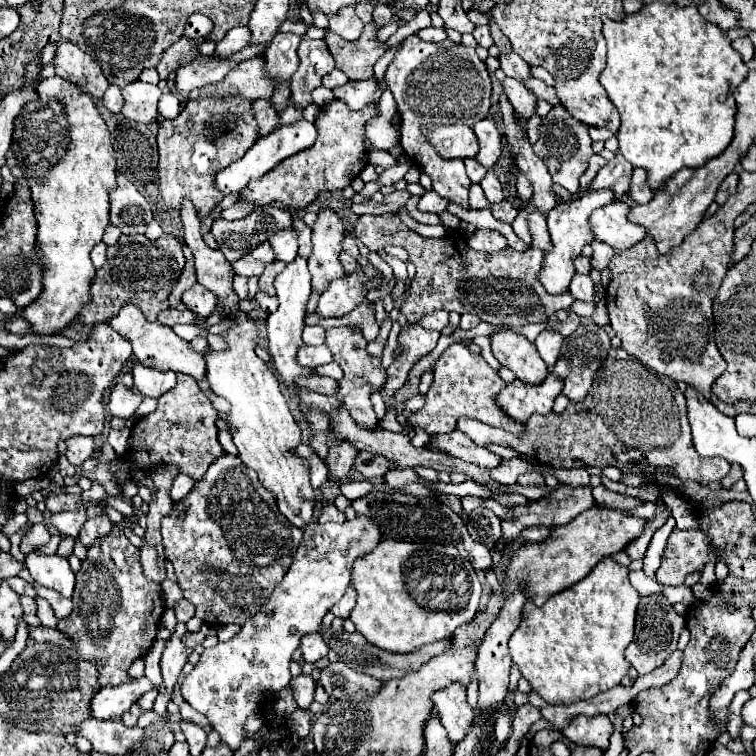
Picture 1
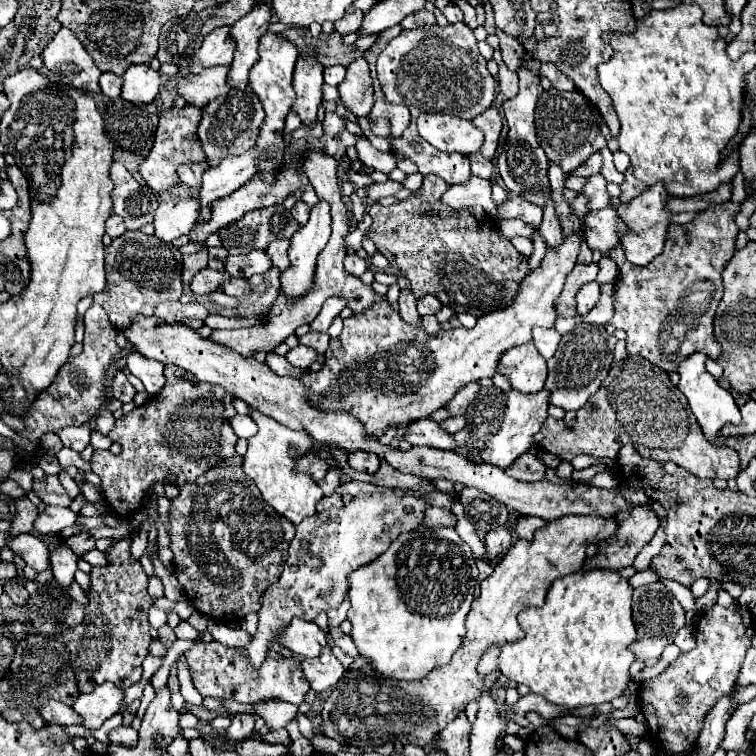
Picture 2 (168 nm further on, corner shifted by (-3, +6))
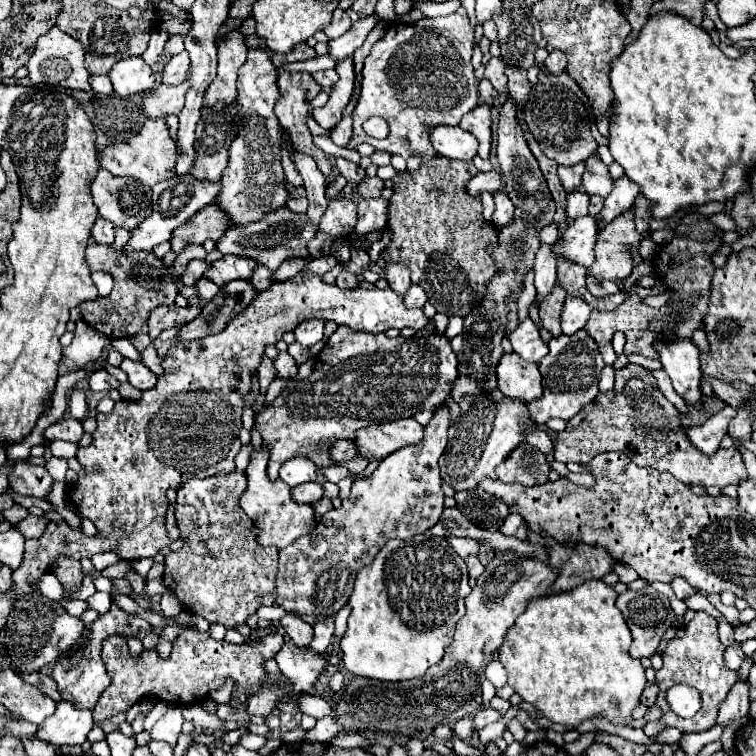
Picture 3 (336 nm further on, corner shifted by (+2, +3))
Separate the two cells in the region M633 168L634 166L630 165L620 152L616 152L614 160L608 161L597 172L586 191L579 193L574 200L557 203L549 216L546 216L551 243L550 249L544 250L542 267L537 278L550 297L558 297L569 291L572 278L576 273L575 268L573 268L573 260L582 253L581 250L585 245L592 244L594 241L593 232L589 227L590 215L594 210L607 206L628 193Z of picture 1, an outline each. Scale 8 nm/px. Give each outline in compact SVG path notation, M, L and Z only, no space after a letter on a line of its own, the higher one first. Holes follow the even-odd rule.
M616 152L614 160L608 161L597 172L588 190L606 189L613 193L614 201L619 200L629 191L633 168L620 152Z
M587 189L579 193L574 200L557 203L549 216L546 216L546 225L549 229L551 243L550 249L544 250L542 267L537 278L550 297L558 297L569 291L572 278L576 273L575 268L573 268L573 260L582 253L581 250L585 245L592 244L594 241L593 232L589 227L590 215L594 210L607 206L613 201L613 193L609 190Z

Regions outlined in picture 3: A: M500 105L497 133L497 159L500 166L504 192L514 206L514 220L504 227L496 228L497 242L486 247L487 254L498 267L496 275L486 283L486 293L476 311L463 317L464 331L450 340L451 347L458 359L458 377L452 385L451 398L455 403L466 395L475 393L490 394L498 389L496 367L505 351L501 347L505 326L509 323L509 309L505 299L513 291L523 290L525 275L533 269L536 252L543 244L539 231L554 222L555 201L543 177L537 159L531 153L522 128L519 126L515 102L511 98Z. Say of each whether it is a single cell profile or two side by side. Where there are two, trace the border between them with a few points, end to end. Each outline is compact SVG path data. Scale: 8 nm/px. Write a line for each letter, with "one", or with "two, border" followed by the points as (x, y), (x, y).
A: one

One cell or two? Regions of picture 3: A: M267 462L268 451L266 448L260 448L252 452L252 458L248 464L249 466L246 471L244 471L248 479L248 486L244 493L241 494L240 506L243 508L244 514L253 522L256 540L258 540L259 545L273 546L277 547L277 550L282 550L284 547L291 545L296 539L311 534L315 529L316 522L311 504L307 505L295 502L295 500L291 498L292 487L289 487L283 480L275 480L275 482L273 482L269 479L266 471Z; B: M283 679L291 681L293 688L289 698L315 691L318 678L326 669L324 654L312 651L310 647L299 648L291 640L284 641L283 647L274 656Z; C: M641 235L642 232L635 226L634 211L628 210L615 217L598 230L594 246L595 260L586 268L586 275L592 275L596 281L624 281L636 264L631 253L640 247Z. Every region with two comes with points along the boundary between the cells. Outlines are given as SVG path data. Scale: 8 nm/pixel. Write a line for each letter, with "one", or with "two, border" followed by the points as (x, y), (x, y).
A: one
B: one
C: one

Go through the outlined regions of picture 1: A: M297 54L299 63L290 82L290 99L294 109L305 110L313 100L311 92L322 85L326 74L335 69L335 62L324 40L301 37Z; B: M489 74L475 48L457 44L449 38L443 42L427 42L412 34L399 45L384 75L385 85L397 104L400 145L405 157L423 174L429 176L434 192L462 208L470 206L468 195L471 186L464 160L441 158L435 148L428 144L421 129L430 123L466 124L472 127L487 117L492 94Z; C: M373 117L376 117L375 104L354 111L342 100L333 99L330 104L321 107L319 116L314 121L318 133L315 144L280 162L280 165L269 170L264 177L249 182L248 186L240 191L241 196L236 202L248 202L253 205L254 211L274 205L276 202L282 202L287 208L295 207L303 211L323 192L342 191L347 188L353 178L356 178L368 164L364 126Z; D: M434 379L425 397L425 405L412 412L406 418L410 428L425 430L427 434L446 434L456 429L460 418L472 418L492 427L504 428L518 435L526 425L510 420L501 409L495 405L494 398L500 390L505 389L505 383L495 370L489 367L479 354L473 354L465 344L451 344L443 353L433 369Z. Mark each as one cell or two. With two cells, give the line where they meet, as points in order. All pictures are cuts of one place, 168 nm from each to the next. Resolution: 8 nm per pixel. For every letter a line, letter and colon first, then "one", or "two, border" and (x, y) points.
A: one
B: one
C: one
D: one

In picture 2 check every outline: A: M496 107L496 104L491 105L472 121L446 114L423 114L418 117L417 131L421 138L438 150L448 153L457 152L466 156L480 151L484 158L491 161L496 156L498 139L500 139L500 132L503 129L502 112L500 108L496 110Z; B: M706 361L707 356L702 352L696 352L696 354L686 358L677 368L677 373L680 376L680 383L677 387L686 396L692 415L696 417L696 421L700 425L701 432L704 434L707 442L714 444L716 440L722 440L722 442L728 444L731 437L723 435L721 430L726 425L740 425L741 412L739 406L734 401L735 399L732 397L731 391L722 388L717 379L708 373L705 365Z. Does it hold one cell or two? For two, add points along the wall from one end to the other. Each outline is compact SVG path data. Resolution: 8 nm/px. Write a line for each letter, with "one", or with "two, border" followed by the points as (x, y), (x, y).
A: two, border (470, 123), (484, 136), (479, 148), (480, 150)
B: one

